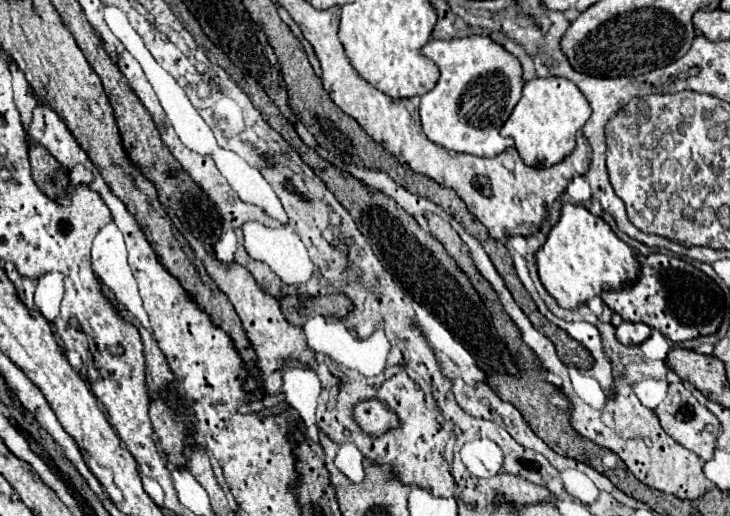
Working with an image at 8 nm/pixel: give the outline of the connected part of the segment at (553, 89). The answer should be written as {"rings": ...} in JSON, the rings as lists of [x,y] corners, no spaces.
{"rings":[[[556,76],[534,78],[524,84],[522,98],[514,106],[500,134],[514,138],[514,148],[526,166],[548,168],[556,162],[562,162],[574,150],[576,132],[588,122],[590,114],[592,110],[586,98],[570,80]]]}

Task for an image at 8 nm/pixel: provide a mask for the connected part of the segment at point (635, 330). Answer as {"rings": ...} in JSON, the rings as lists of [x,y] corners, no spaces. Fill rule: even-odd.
{"rings":[[[622,322],[616,328],[616,338],[626,344],[626,346],[638,346],[642,344],[646,338],[650,338],[652,328],[646,324],[634,324],[634,322]]]}

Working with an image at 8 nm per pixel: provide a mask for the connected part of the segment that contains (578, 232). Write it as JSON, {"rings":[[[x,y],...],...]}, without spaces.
{"rings":[[[568,202],[562,206],[560,222],[550,230],[546,244],[542,246],[540,252],[536,252],[536,262],[540,280],[546,286],[546,290],[556,298],[556,302],[562,308],[570,310],[576,310],[590,298],[600,296],[602,290],[606,292],[606,290],[620,290],[620,286],[632,286],[632,282],[636,282],[636,278],[640,276],[640,262],[636,260],[634,250],[628,244],[624,244],[602,218],[590,214],[580,204],[568,204]]]}

